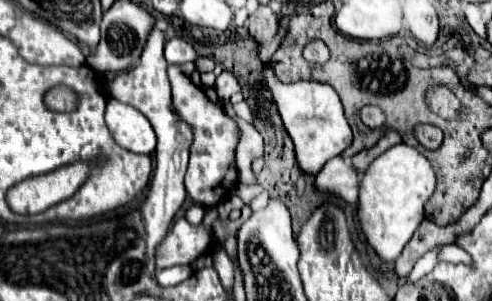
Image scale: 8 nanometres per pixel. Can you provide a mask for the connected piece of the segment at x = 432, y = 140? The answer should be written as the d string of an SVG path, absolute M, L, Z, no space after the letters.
M418 124L414 130L414 136L428 150L438 150L444 140L444 132L434 124Z

